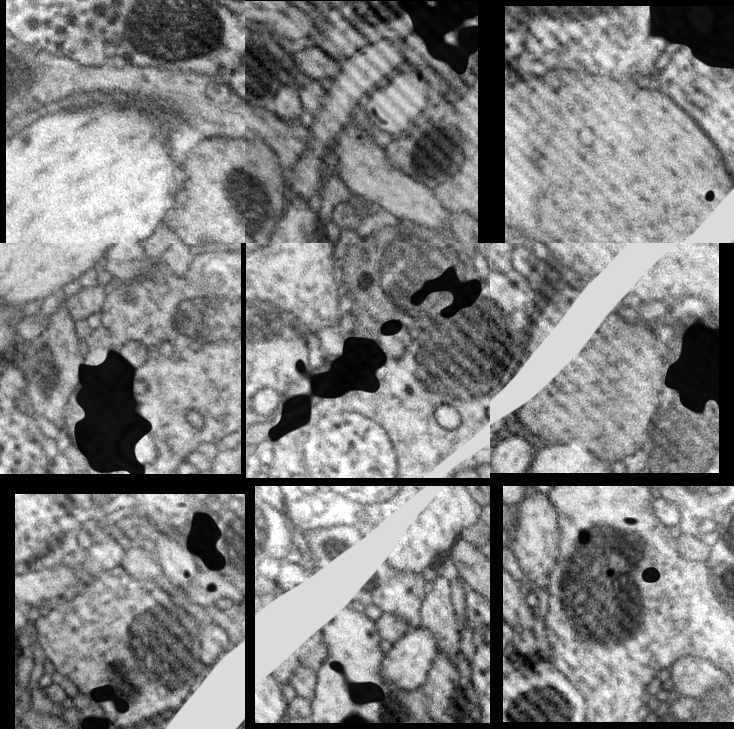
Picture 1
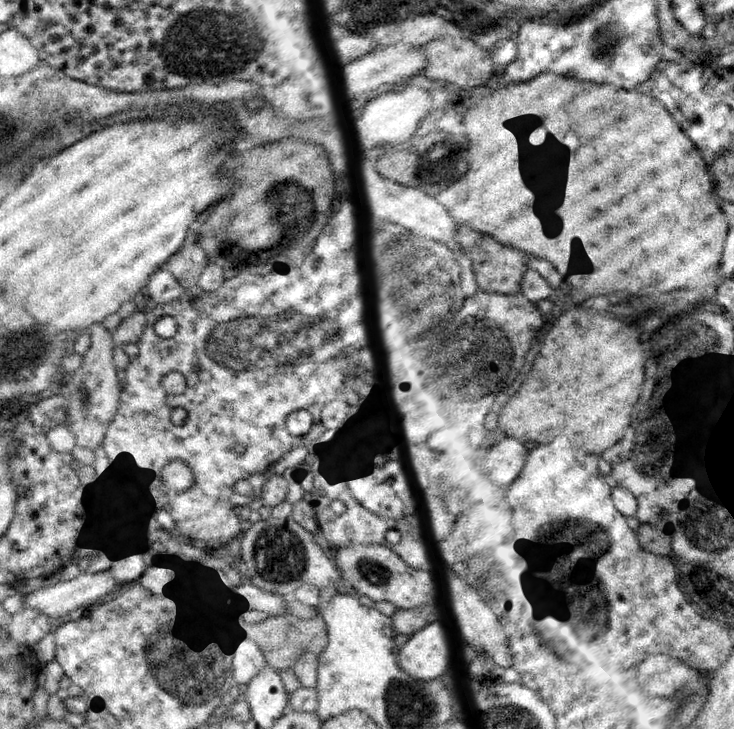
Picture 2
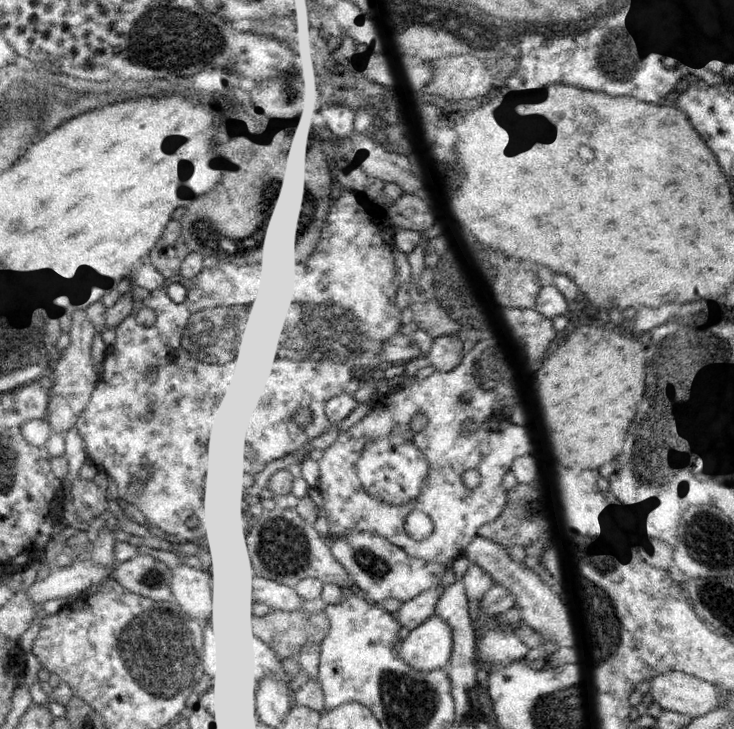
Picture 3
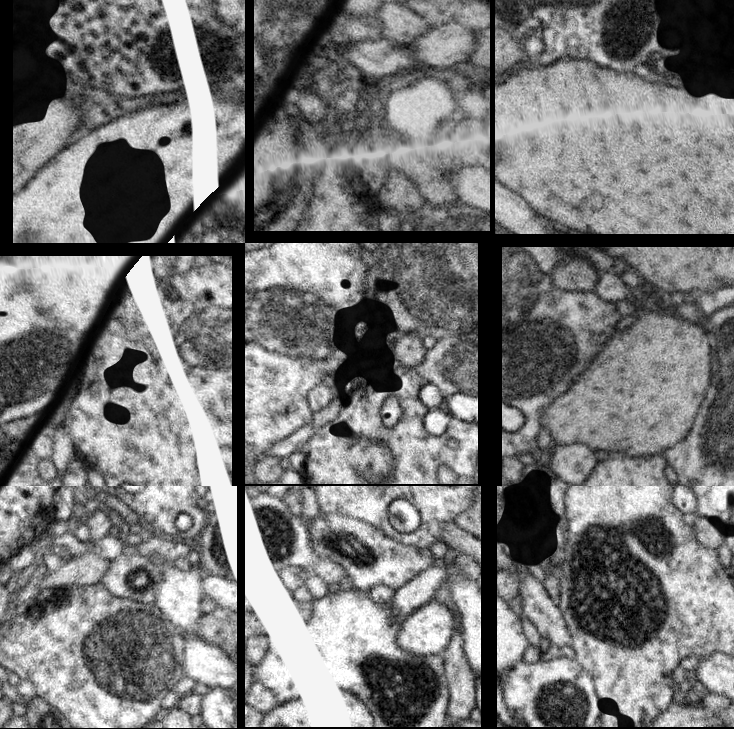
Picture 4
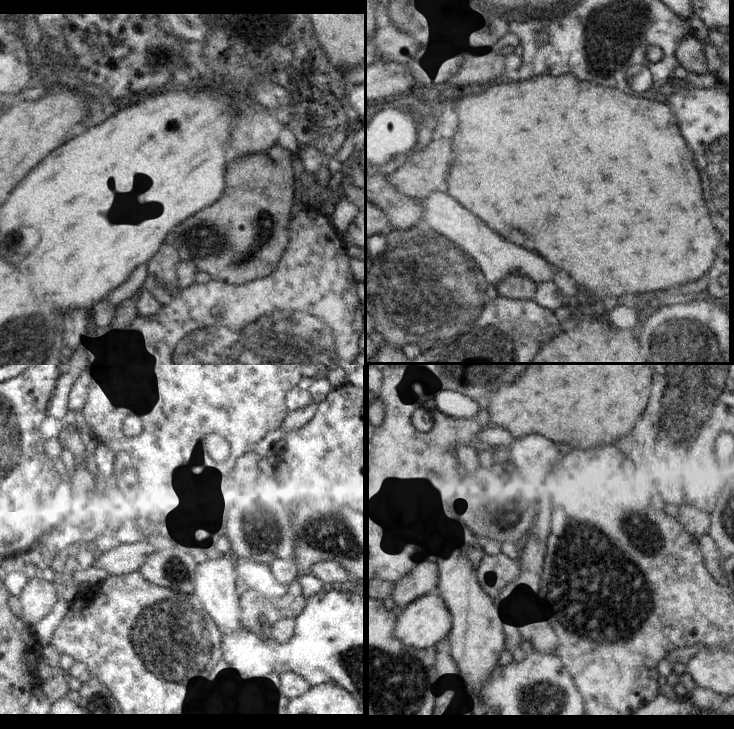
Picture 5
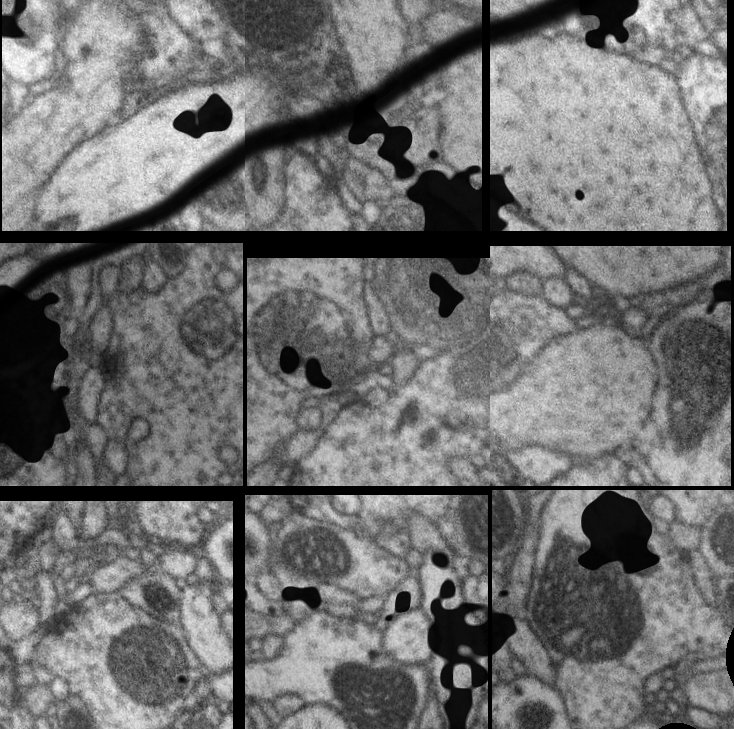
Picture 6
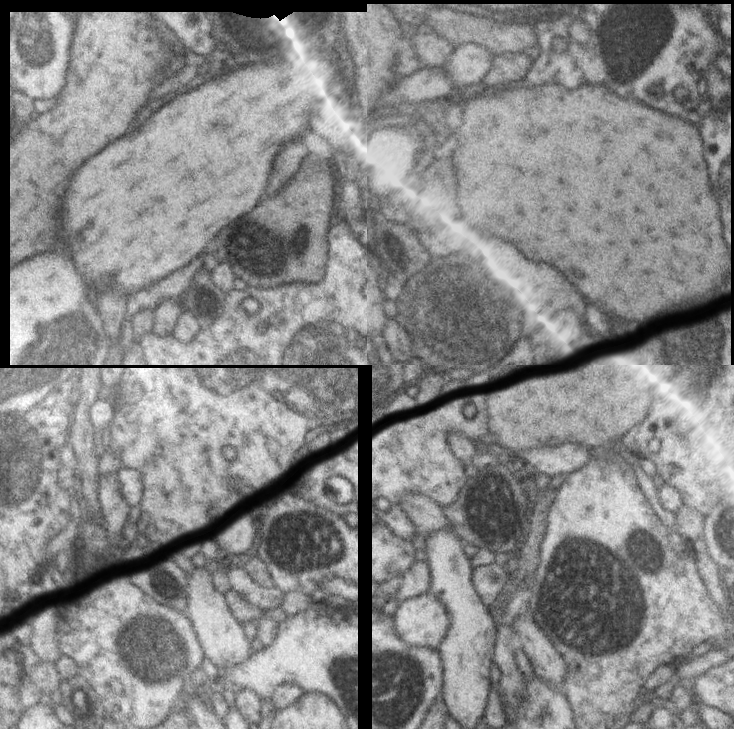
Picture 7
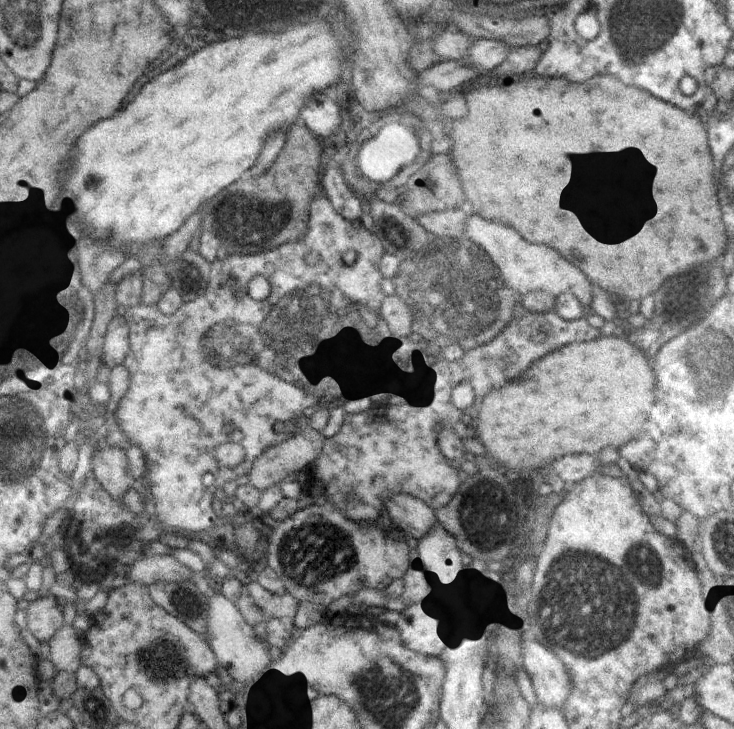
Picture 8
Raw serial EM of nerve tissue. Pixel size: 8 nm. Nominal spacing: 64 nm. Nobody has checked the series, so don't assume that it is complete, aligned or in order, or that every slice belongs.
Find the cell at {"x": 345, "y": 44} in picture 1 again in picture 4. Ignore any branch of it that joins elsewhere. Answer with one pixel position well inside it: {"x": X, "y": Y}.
{"x": 401, "y": 25}

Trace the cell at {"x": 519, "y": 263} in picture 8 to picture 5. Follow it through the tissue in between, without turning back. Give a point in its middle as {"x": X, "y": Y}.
{"x": 497, "y": 257}

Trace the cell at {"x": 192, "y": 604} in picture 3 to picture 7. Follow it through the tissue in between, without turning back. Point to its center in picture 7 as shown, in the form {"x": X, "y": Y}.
{"x": 223, "y": 636}

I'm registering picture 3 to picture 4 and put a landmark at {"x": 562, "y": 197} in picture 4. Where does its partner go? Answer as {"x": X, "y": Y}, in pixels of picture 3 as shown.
{"x": 516, "y": 227}

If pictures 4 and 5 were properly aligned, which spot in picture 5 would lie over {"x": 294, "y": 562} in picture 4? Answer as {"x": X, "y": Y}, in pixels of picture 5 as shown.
{"x": 285, "y": 557}

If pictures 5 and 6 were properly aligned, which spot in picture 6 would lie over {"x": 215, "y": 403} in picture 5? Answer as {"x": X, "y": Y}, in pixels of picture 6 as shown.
{"x": 222, "y": 406}

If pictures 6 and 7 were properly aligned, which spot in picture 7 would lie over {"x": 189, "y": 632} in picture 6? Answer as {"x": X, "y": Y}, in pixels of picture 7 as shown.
{"x": 192, "y": 615}

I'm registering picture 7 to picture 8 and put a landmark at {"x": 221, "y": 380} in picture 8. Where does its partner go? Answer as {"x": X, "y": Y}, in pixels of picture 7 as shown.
{"x": 222, "y": 404}

